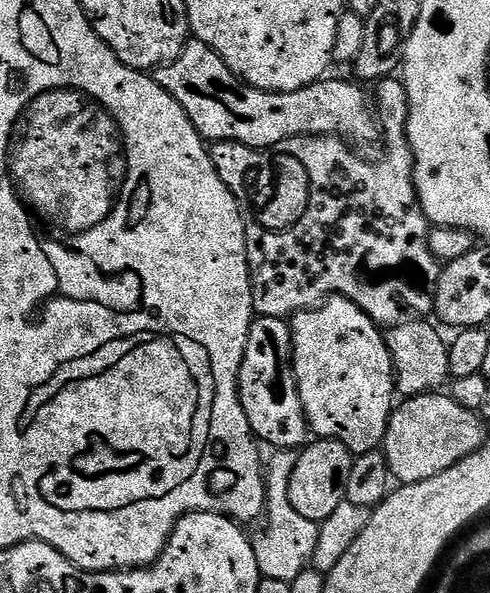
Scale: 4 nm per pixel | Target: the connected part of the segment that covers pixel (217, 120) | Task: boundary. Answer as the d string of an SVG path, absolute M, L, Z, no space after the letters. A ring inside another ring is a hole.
M195 40L185 42L183 52L173 62L157 66L154 77L159 86L166 88L166 92L170 92L170 96L174 96L174 100L178 100L178 104L182 104L186 116L190 116L200 137L209 143L232 142L231 144L248 146L252 150L269 150L272 146L282 144L291 138L303 138L306 134L330 134L360 147L366 145L367 142L374 141L375 138L377 141L382 134L369 95L367 98L363 88L355 86L355 84L360 85L355 81L352 83L321 80L298 92L286 92L285 94L259 90L241 80L228 67L226 60L222 60L222 56L218 56L218 52L214 52L206 44Z

